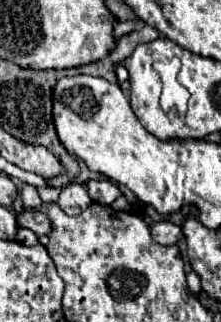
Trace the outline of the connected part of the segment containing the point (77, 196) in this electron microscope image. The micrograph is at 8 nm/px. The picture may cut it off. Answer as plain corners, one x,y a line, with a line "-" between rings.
71,182
71,184
67,184
67,186
61,188
57,204
61,206
61,210
65,214
75,216
75,214
83,212
91,204
91,198
89,198
89,194
87,194
87,190
85,190
83,184

